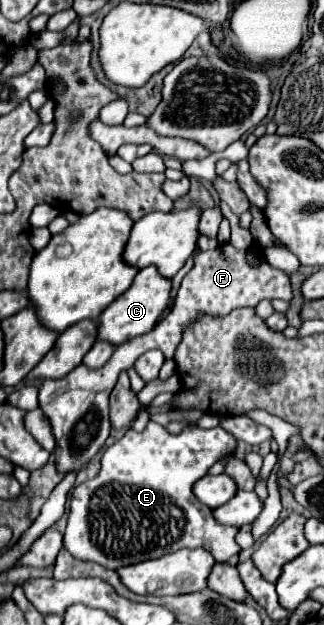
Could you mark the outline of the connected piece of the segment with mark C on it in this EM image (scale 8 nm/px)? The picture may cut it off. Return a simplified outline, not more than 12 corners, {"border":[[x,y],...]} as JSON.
{"border":[[145,267],[101,315],[113,347],[149,333],[171,281]]}

